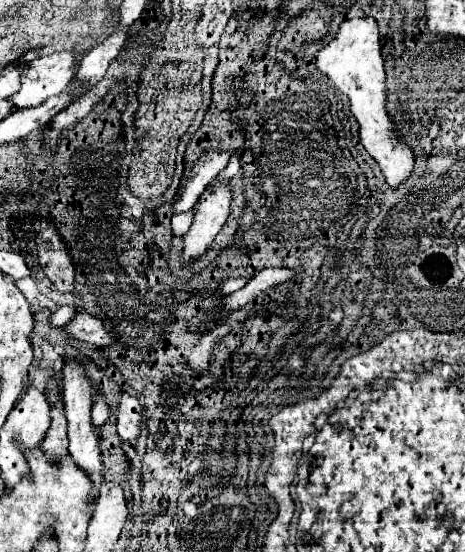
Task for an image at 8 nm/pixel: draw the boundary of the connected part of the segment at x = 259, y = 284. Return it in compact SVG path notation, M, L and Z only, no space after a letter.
M269 267L269 269L263 269L259 271L249 285L245 285L243 289L237 291L237 297L225 297L223 299L223 313L229 313L229 311L235 311L239 307L245 307L249 301L253 301L255 297L259 297L261 293L285 283L285 281L293 281L295 279L295 271L289 269L289 267Z

